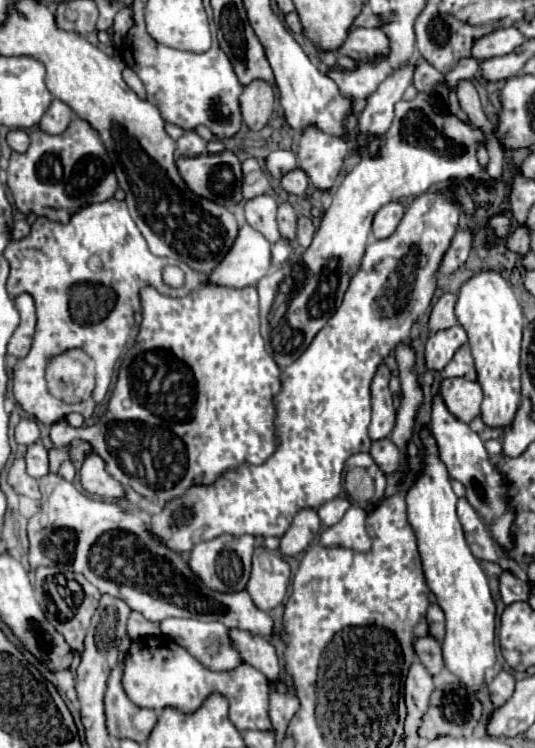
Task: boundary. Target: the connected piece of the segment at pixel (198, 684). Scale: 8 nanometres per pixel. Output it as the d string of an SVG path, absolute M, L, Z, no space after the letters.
M166 636L144 638L140 642L130 644L126 654L122 686L128 698L140 708L152 708L156 712L162 712L164 708L170 706L184 714L196 712L204 704L204 700L216 692L230 702L230 722L240 732L246 732L246 730L272 732L274 730L268 718L270 684L262 672L258 672L248 664L242 664L232 672L212 672Z

